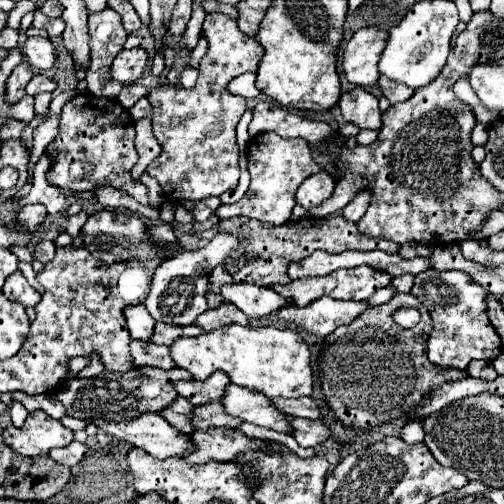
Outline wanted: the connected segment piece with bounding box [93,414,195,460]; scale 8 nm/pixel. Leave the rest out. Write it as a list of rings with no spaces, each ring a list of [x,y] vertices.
[[[143,414],[135,420],[123,420],[123,422],[93,420],[93,424],[115,438],[121,438],[137,448],[143,448],[157,460],[165,460],[171,456],[185,456],[195,450],[191,436],[171,426],[161,414]]]

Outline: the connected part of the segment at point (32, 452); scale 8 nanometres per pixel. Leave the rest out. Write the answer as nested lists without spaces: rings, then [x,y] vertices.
[[[35,410],[27,416],[23,428],[7,428],[3,432],[5,444],[21,456],[34,457],[53,448],[67,446],[73,440],[73,430],[65,428],[59,420],[53,420],[43,410]]]

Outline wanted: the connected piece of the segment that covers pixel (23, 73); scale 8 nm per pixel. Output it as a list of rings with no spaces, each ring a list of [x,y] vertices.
[[[27,62],[17,64],[15,70],[13,70],[13,74],[11,74],[9,80],[7,80],[7,100],[9,100],[9,102],[21,100],[23,94],[25,94],[25,86],[27,86],[27,82],[29,82],[31,78],[33,78],[31,66],[29,66]]]

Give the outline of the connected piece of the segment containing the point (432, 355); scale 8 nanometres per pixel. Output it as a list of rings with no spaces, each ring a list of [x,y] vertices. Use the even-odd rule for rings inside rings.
[[[429,268],[415,276],[415,284],[411,288],[419,300],[423,300],[425,308],[433,318],[433,332],[427,340],[427,356],[439,368],[455,368],[465,370],[471,360],[491,362],[503,352],[501,338],[493,330],[487,316],[487,292],[483,286],[473,282],[473,278],[459,270],[435,270]]]

